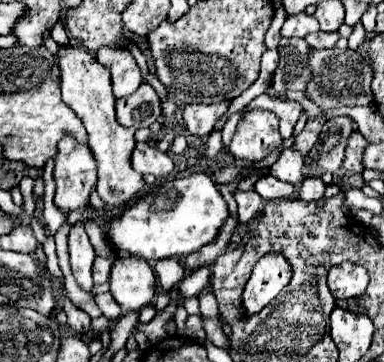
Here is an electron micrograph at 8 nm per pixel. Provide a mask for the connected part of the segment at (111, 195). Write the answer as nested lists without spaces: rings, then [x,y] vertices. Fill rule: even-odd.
[[[60,47],[60,69],[62,69],[62,99],[78,119],[84,123],[88,131],[88,145],[94,153],[94,159],[98,163],[98,183],[96,191],[102,197],[106,205],[120,207],[124,205],[130,197],[134,197],[136,191],[144,187],[142,175],[136,173],[130,165],[130,153],[134,151],[134,129],[126,129],[118,125],[114,117],[114,95],[112,95],[112,85],[110,85],[110,73],[104,65],[98,65],[98,61],[82,49],[76,47]]]

